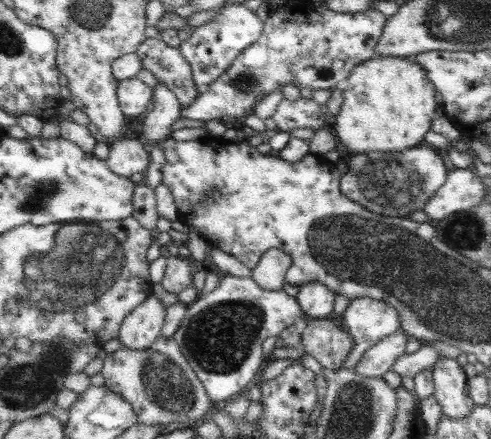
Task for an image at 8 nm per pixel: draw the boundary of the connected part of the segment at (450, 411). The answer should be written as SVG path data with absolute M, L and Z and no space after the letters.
M439 355L429 369L432 372L431 382L434 386L432 397L440 404L442 414L453 420L461 420L466 417L475 404L466 393L465 373L457 361Z

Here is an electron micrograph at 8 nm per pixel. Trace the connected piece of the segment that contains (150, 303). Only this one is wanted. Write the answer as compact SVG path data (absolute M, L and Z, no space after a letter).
M153 293L139 305L120 330L120 342L133 350L145 350L162 336L166 324L167 306Z

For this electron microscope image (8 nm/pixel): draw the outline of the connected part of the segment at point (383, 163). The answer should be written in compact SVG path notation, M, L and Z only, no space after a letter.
M422 145L406 148L399 152L356 154L346 162L347 172L340 176L338 184L340 193L360 204L363 208L387 217L404 217L414 210L422 210L431 195L445 182L448 162L443 154L436 149Z

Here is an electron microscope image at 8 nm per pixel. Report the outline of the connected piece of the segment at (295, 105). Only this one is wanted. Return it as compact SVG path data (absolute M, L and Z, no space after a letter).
M299 97L293 102L282 98L271 115L277 130L288 132L293 128L310 128L313 131L325 126L323 107L313 100Z

